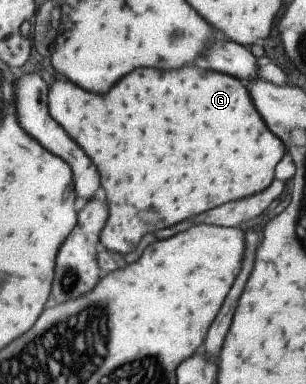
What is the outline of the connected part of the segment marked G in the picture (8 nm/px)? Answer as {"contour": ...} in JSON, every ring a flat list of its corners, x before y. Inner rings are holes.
{"contour":[[193,66,177,70,133,70,133,74,121,78,103,96,83,92,67,80,53,82,49,90,49,116,77,142,95,168,101,170,109,214,98,241,107,251,124,256,135,250,143,234,177,224,225,202,253,197,271,184,274,167,286,151,280,140,271,136,247,94,243,81],[145,212,153,212,155,220,143,222,141,214]]}

